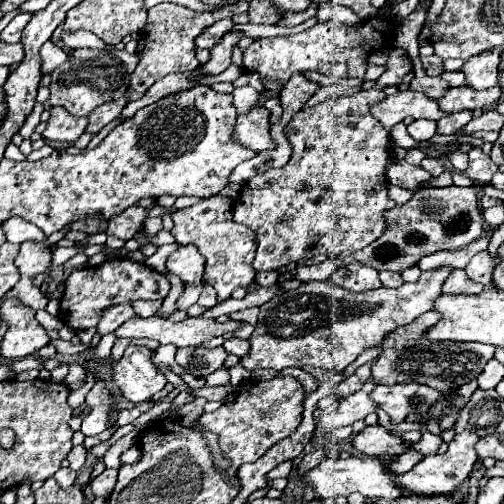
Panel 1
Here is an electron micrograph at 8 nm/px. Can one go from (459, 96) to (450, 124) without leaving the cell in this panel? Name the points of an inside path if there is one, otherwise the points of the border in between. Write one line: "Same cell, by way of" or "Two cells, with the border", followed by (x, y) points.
Two cells, with the border (447, 114), (459, 113), (460, 111), (465, 110), (473, 111)

